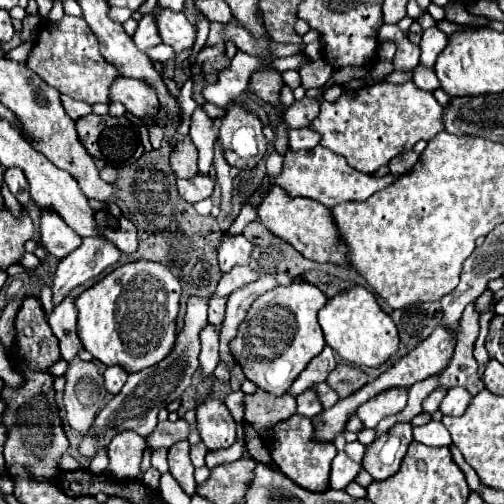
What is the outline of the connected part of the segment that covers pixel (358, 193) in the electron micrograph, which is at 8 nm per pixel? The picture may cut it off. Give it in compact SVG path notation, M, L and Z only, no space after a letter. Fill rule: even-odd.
M316 146L314 150L304 150L304 152L294 152L288 150L284 154L284 166L282 172L274 178L272 184L280 186L282 190L286 190L286 194L290 198L300 196L300 198L310 198L316 200L328 208L334 208L340 202L364 202L368 200L374 192L386 188L388 184L392 184L394 180L398 180L398 174L386 174L382 178L376 176L364 176L362 172L356 172L352 166L348 166L348 162L344 160L344 156L324 148L324 146Z

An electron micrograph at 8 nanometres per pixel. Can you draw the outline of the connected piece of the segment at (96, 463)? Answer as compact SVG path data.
M98 452L98 456L94 456L90 462L90 472L94 472L96 476L104 474L106 466L108 466L108 452Z

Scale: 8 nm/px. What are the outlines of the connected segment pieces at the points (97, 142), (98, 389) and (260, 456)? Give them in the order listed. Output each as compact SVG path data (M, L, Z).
M88 114L80 120L76 120L76 130L80 136L80 142L86 146L86 150L90 152L92 158L108 162L110 166L122 168L122 166L130 166L136 160L140 160L140 156L144 154L142 142L140 142L140 130L134 122L130 122L128 118L114 118L114 116L96 116L96 114Z
M78 354L68 362L68 370L64 374L64 406L68 424L86 434L88 424L96 418L96 412L106 404L106 388L104 378L98 372L96 364L84 362Z
M243 422L243 429L245 432L247 452L251 454L250 456L258 462L271 466L272 459L270 452L265 447L264 442L262 442L262 439L260 439L254 428L252 428L250 424Z

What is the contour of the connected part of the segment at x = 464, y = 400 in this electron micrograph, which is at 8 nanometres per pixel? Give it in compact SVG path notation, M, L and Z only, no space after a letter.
M450 388L440 404L440 412L446 416L462 416L472 402L472 394L466 388Z

